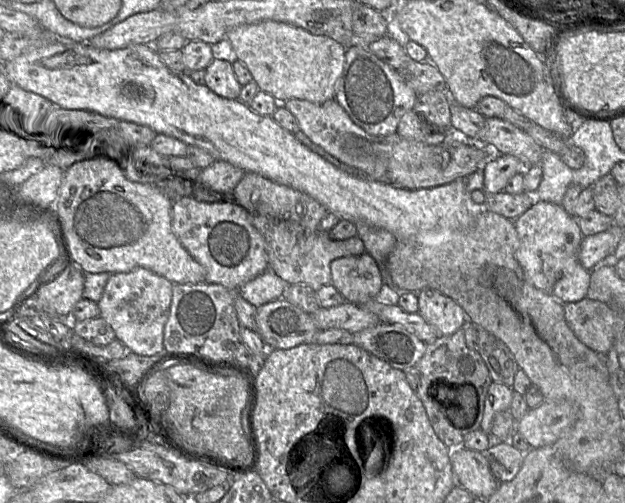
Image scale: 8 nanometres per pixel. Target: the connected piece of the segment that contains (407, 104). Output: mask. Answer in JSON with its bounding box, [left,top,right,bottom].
[334,44,417,136]

